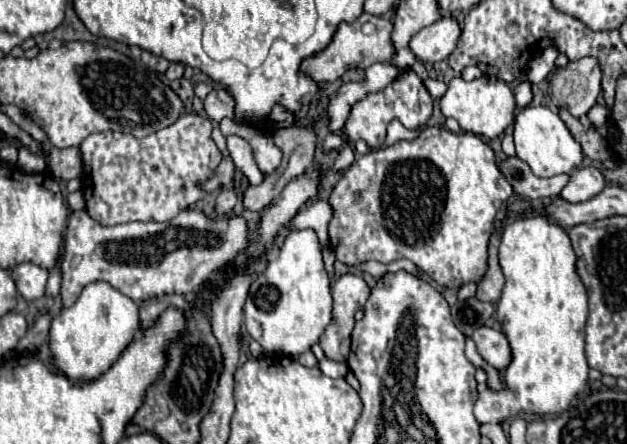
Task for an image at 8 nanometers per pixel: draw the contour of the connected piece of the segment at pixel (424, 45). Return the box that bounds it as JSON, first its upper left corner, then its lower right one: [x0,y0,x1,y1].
[411,16,461,62]

